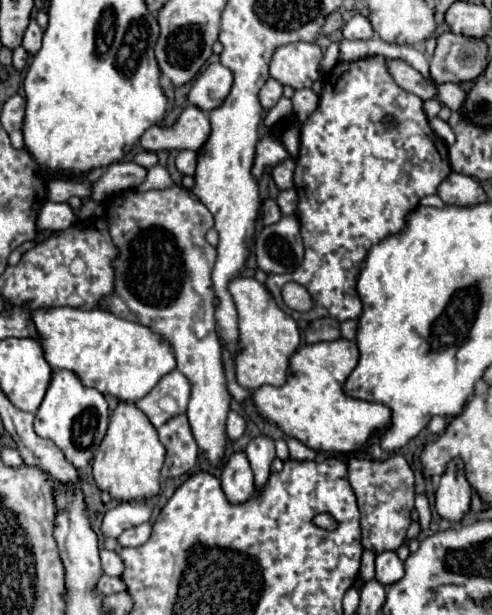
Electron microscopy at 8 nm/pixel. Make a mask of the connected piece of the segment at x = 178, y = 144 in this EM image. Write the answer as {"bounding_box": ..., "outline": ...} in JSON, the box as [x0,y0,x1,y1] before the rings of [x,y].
{"bounding_box":[140,106,210,152],"outline":[[[188,106],[182,110],[178,120],[172,126],[150,126],[142,138],[140,146],[150,152],[160,150],[192,150],[198,152],[204,146],[204,140],[208,140],[210,122],[208,114],[204,114],[196,106]]]}

